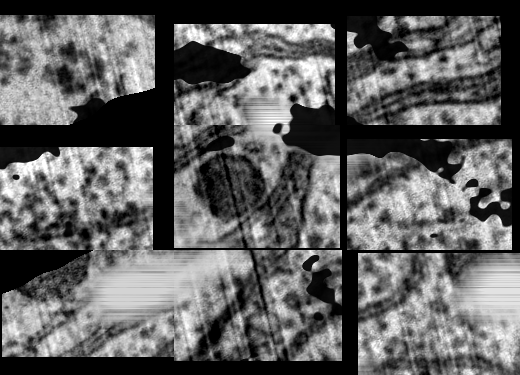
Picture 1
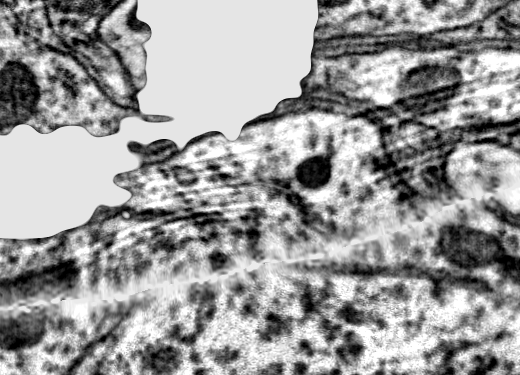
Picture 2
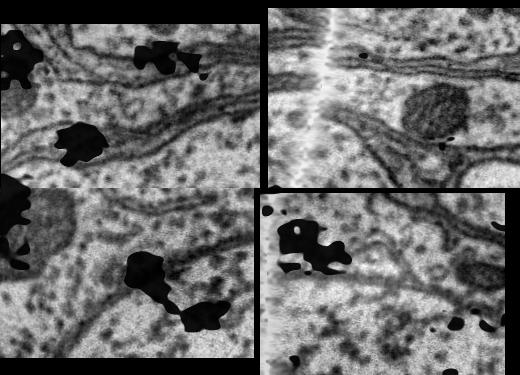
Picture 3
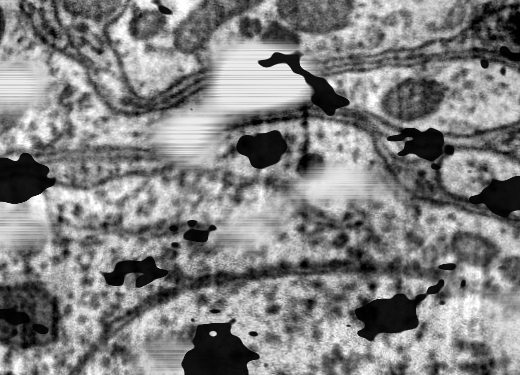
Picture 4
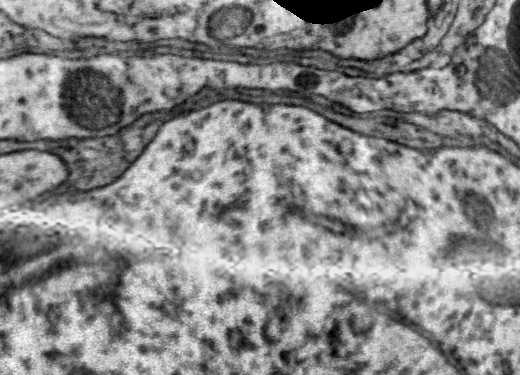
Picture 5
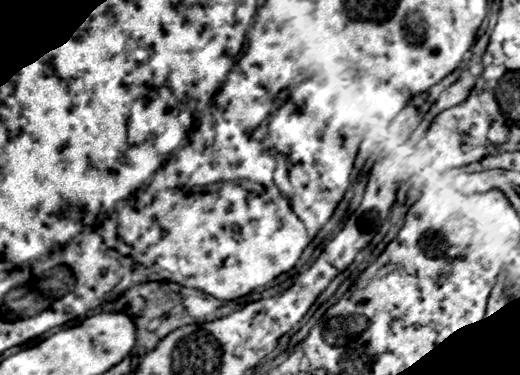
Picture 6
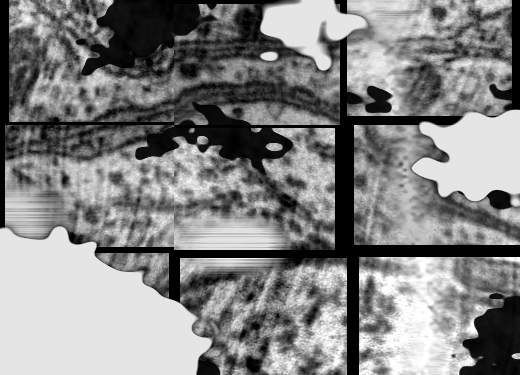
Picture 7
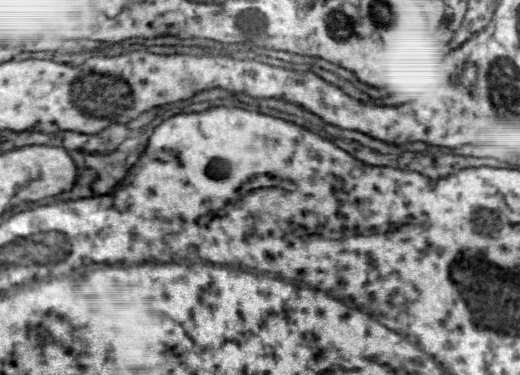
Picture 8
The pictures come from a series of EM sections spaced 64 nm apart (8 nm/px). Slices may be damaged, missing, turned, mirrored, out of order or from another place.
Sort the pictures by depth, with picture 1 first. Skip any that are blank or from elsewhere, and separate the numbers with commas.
1, 3, 5, 6, 7, 8, 2, 4

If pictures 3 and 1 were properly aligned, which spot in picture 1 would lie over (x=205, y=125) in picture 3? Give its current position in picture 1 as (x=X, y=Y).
(x=423, y=111)

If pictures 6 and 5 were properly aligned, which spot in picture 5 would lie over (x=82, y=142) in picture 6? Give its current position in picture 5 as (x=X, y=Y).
(x=173, y=335)

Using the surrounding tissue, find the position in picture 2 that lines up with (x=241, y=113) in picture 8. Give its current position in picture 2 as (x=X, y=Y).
(x=292, y=112)

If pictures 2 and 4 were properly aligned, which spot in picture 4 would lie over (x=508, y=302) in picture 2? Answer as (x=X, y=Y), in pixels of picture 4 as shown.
(x=512, y=303)

